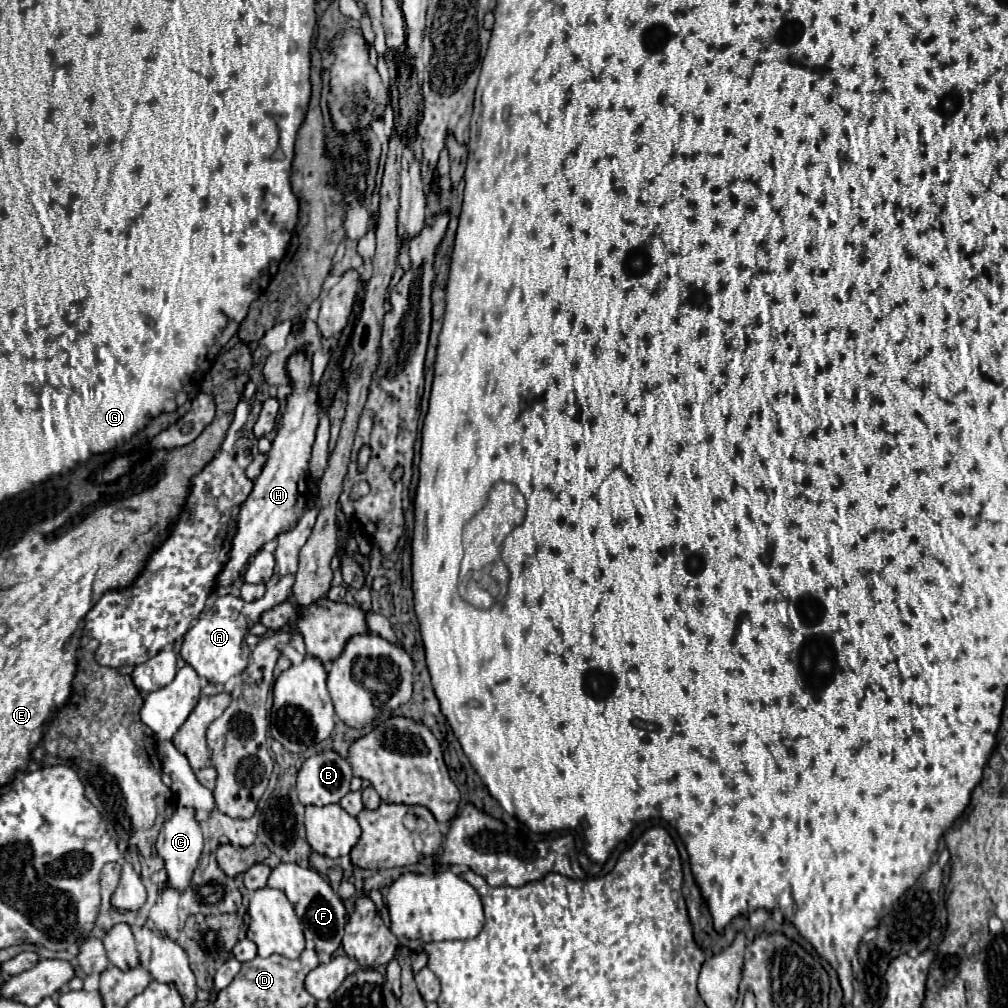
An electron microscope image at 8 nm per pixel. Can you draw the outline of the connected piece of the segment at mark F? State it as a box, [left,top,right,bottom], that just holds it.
[268,863,346,955]

